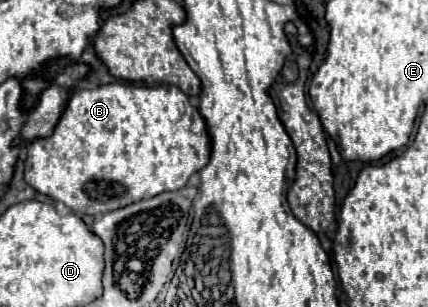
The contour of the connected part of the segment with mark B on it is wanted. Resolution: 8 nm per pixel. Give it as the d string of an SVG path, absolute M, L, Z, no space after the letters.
M108 84L96 88L78 88L54 128L54 134L36 140L28 146L28 158L24 168L26 182L76 210L78 214L104 214L124 208L132 202L158 196L162 192L180 190L188 184L188 178L202 170L210 158L210 138L204 118L190 104L188 96L170 84L162 86L134 86L134 84Z

